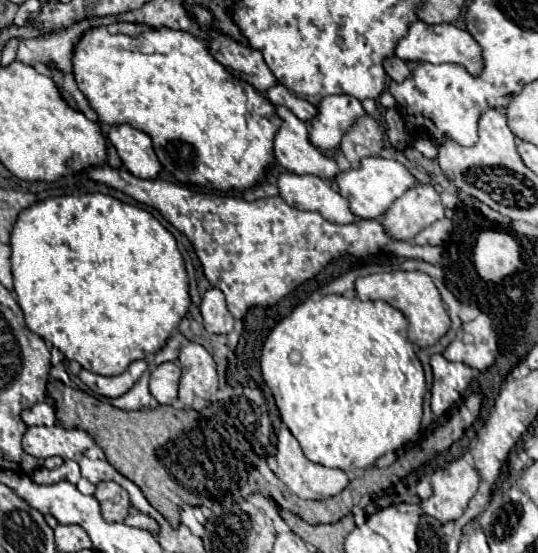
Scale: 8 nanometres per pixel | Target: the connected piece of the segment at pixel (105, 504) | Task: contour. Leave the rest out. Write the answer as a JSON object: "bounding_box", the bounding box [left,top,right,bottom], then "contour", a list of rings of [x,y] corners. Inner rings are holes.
{"bounding_box":[94,481,132,523],"contour":[[[104,481],[104,483],[98,483],[96,485],[96,493],[94,497],[98,499],[100,503],[100,511],[102,511],[102,517],[108,521],[108,523],[122,523],[124,517],[130,513],[132,505],[128,501],[128,493],[114,481]]]}

